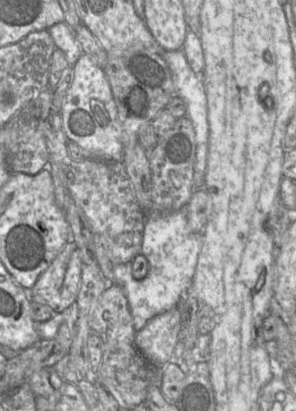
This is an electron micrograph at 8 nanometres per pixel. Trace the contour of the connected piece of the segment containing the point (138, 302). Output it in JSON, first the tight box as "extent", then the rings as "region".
{"extent":[113,208,202,331],"region":[[[186,208],[174,212],[147,211],[144,225],[141,254],[149,263],[149,270],[141,280],[132,276],[132,262],[113,266],[113,281],[119,284],[125,293],[129,310],[133,320],[135,331],[141,330],[153,317],[177,307],[180,300],[185,300],[186,291],[192,286],[193,277],[196,271],[198,256],[202,247],[202,233],[194,233],[187,223]]]}

